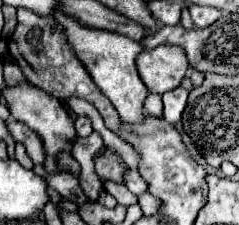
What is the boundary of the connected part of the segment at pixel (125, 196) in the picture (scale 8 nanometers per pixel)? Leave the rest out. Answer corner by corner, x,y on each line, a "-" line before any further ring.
111,180
103,182
103,186
105,186
105,190
107,190
109,194
113,194
113,196
115,196
117,204
121,204
121,206
131,206
131,204
137,204
137,196
135,196
135,194
131,194
131,192
127,190
127,186
121,186
121,184
111,182

